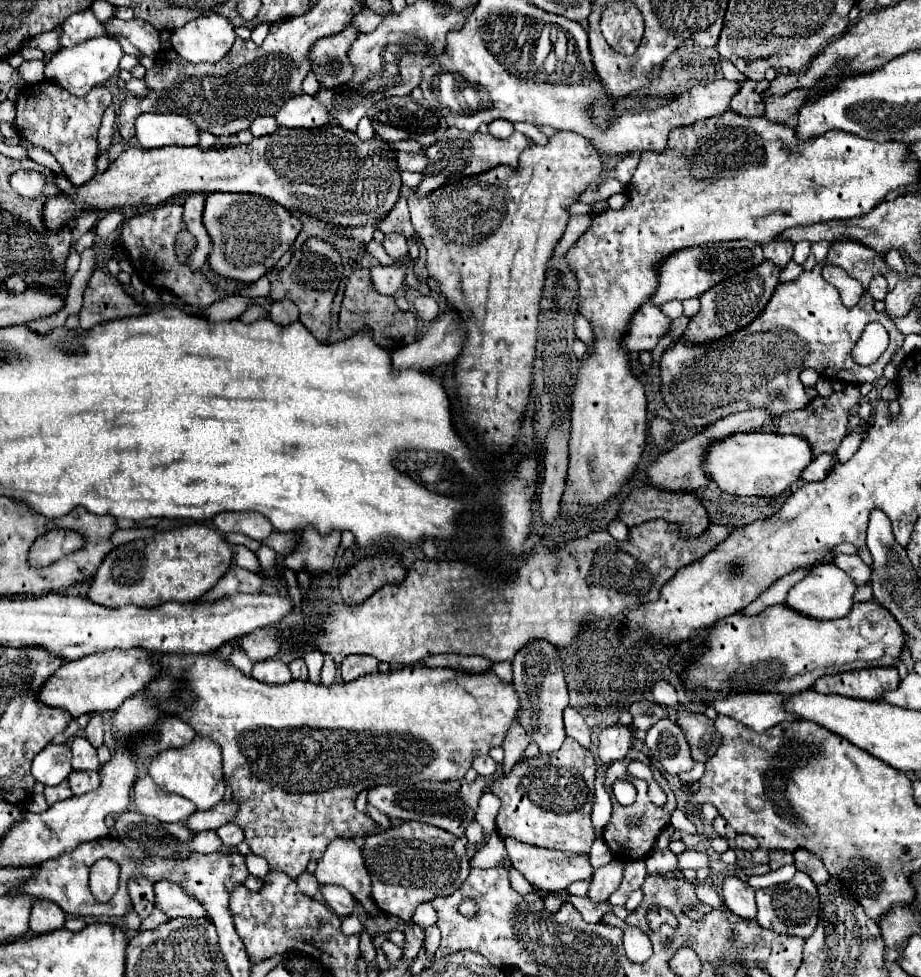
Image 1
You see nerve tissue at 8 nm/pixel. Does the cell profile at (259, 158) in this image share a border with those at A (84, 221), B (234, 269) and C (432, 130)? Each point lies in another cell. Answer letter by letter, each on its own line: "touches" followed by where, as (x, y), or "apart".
A: touches (91, 209)
B: touches (253, 194)
C: touches (382, 139)

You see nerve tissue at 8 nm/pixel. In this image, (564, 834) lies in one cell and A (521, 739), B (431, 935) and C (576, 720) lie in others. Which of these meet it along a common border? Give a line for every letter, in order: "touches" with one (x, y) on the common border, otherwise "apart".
A: touches (512, 768)
B: apart
C: touches (577, 741)

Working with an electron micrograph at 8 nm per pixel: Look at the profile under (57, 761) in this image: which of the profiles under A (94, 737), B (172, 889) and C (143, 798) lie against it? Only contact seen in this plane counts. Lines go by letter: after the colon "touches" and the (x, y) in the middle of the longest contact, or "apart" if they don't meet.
A: apart
B: apart
C: apart

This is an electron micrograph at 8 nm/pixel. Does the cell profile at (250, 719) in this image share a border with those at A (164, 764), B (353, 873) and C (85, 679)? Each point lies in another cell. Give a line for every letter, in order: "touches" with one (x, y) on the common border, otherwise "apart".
A: touches (221, 751)
B: touches (335, 839)
C: touches (157, 673)

